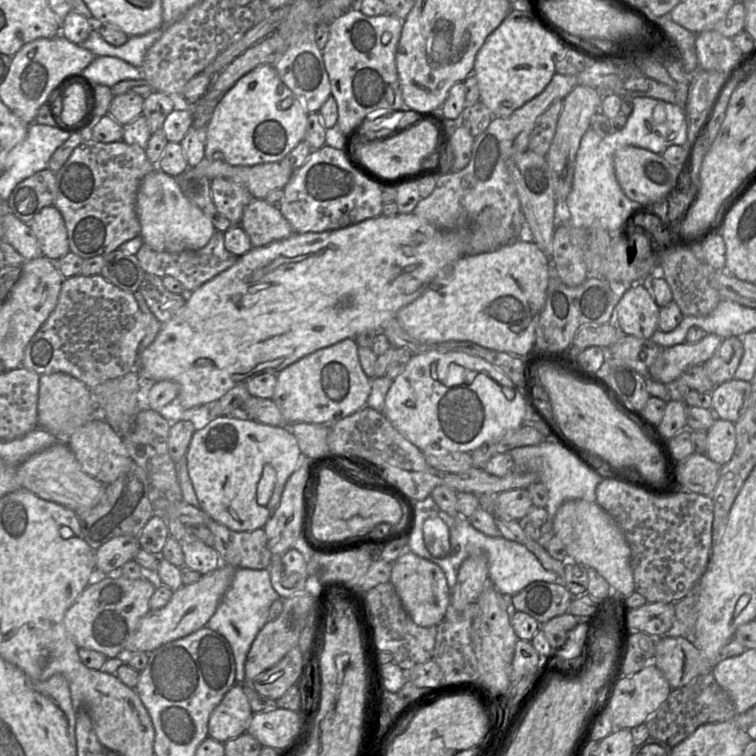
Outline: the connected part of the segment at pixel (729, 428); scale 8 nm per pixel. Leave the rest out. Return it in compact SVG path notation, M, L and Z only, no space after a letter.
M716 417L714 424L706 432L706 455L722 466L728 463L736 447L735 423Z

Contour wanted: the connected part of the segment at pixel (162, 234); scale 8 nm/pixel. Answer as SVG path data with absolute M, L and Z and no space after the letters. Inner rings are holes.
M159 168L142 179L137 192L136 212L143 243L158 252L199 250L208 244L216 230L202 210L182 193L176 178Z

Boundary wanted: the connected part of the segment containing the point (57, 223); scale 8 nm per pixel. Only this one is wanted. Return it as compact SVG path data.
M54 205L42 208L29 226L38 241L42 256L58 261L70 252L63 216Z

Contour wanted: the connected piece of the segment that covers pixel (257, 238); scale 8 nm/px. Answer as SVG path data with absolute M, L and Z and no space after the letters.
M254 198L243 211L240 226L251 240L252 247L289 238L294 230L287 219L264 199Z

